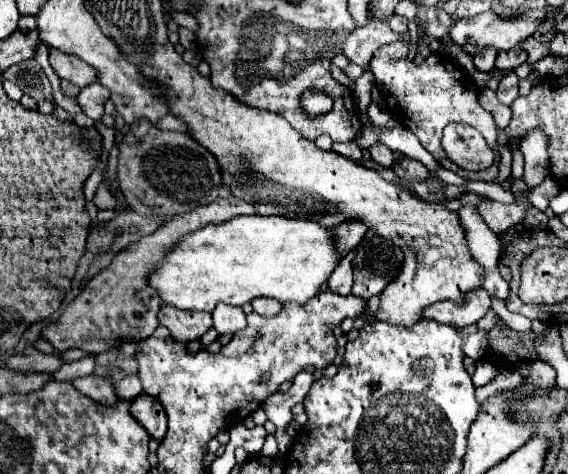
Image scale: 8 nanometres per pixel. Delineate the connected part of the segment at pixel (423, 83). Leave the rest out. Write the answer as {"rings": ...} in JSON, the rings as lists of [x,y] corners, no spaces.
{"rings":[[[394,41],[390,45],[380,47],[372,61],[370,61],[370,71],[374,73],[374,83],[380,85],[380,93],[388,103],[388,111],[392,113],[392,117],[408,127],[424,145],[426,151],[430,151],[434,155],[434,159],[454,171],[456,175],[460,175],[462,179],[482,179],[482,181],[492,181],[498,173],[498,159],[494,161],[492,167],[488,167],[486,171],[480,173],[470,173],[470,171],[462,171],[460,167],[456,167],[442,151],[440,139],[442,139],[442,129],[444,125],[452,123],[452,121],[460,121],[464,119],[464,123],[472,125],[476,131],[480,131],[488,145],[496,151],[496,139],[498,139],[498,131],[496,131],[496,123],[494,117],[480,107],[478,103],[478,87],[474,85],[474,81],[464,73],[458,71],[458,65],[454,65],[452,61],[448,61],[448,71],[444,67],[444,61],[440,59],[442,55],[428,55],[420,65],[416,65],[414,61],[408,59],[408,45],[402,41]]]}

